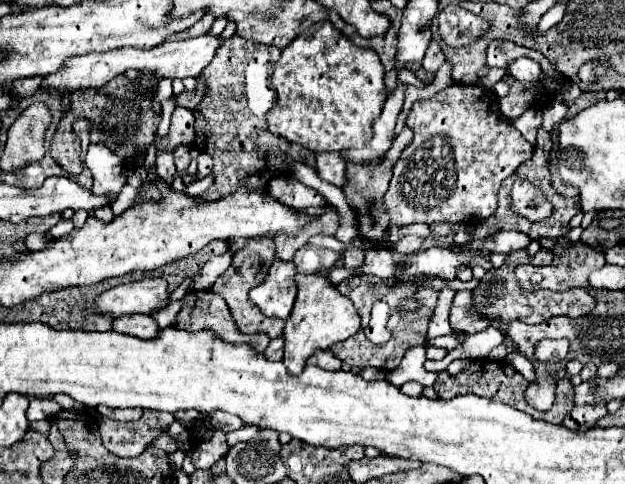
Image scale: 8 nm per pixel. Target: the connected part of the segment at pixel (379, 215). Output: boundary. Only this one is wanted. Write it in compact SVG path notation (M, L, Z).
M403 127L403 131L395 137L393 141L393 147L387 151L387 155L383 157L381 163L377 163L375 167L363 167L363 165L353 165L349 163L347 165L347 185L343 187L345 191L345 197L347 197L347 203L349 207L353 207L355 211L355 217L357 217L357 223L361 225L361 235L373 243L381 243L385 247L393 247L393 243L399 239L397 235L397 225L391 225L389 221L389 215L385 213L383 209L383 195L387 191L387 185L389 185L389 177L391 177L391 167L395 165L395 161L399 159L401 151L411 143L413 139L413 131L411 127Z

